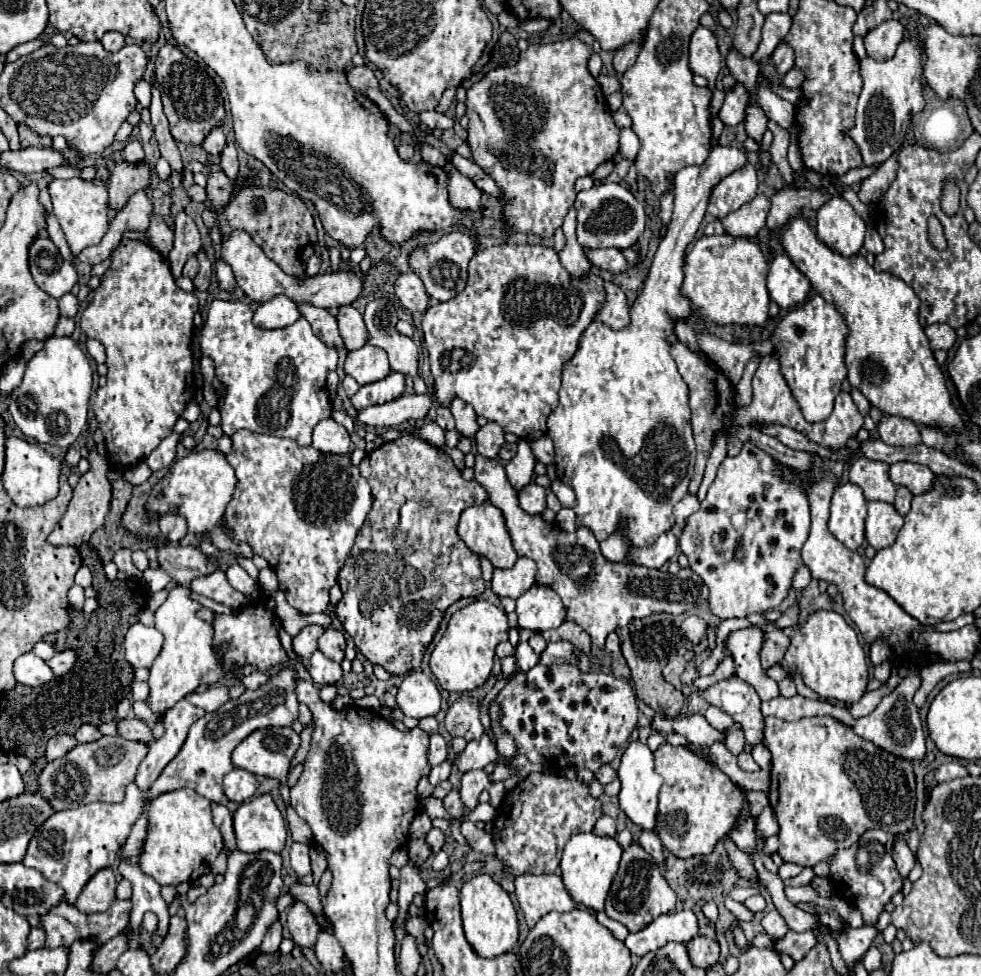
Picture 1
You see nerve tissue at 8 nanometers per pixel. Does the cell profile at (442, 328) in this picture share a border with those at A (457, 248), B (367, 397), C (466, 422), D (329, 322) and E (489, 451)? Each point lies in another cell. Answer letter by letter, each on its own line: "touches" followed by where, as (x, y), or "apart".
A: touches (465, 284)
B: touches (380, 404)
C: touches (463, 401)
D: apart
E: touches (498, 424)

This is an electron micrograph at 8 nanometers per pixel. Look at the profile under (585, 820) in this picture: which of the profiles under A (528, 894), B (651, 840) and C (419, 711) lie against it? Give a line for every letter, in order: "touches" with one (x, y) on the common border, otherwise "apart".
A: touches (536, 873)
B: apart
C: apart

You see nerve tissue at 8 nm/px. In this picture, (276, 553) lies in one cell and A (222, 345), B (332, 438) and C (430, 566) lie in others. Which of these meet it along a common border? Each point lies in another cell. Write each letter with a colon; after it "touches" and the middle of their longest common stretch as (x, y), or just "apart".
A: touches (271, 435)
B: touches (327, 453)
C: touches (363, 522)

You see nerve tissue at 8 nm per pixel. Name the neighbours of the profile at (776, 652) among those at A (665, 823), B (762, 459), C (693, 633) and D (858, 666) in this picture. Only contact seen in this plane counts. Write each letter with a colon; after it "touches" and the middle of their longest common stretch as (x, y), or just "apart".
A: apart
B: touches (754, 613)
C: apart
D: touches (787, 646)

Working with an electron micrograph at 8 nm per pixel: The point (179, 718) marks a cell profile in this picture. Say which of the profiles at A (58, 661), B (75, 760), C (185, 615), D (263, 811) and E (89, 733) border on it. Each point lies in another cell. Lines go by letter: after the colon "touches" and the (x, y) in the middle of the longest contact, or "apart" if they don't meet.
A: apart
B: touches (141, 761)
C: touches (173, 705)
D: apart
E: apart

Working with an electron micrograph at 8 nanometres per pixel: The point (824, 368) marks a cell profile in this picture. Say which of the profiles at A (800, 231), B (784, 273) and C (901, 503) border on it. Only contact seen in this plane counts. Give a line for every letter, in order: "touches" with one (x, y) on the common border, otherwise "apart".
A: touches (845, 325)
B: touches (797, 305)
C: apart

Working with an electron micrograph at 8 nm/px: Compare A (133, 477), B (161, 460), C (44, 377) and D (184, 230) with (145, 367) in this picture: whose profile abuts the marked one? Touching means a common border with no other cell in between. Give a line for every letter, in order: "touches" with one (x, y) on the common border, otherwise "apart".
A: touches (133, 466)
B: touches (158, 445)
C: touches (89, 405)
D: touches (170, 268)

